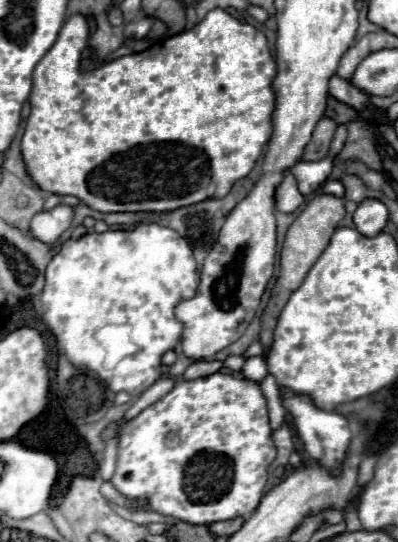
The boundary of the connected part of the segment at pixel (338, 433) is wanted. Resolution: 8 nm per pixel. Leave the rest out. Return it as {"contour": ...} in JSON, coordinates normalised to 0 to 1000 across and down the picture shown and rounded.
{"contour":[[[706,712],[706,742],[731,760],[736,775],[741,775],[746,801],[766,815],[771,838],[781,845],[796,845],[796,852],[807,852],[812,860],[827,860],[827,867],[847,867],[847,852],[857,852],[857,845],[867,845],[867,830],[877,830],[877,815],[887,808],[867,768],[857,768],[847,760],[807,756],[786,745],[786,738],[776,731],[746,727],[746,723],[711,716],[711,712]]]}

